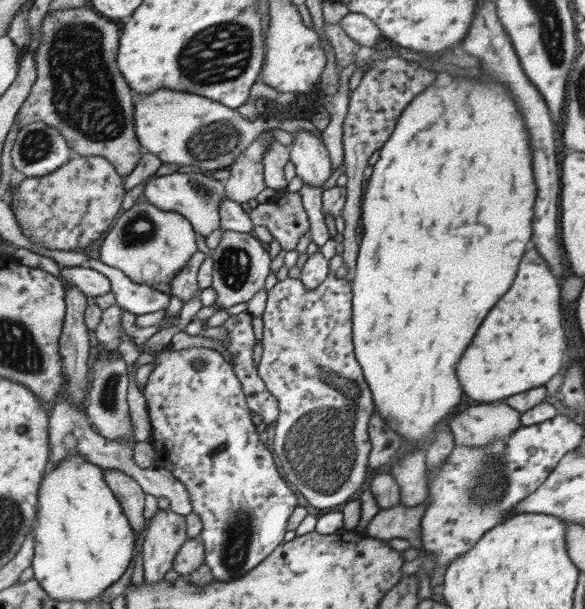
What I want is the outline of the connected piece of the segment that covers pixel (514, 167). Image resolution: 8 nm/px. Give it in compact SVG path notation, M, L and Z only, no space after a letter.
M483 71L479 73L481 83L473 83L473 79L457 75L445 87L429 85L423 89L401 110L397 123L390 137L379 149L379 159L372 167L367 187L363 191L360 205L361 241L355 261L355 270L350 281L352 346L357 363L362 369L365 383L370 389L374 409L387 422L387 425L400 435L400 439L409 445L423 441L434 431L435 425L443 417L451 417L457 411L461 401L461 387L455 379L455 363L461 357L463 349L469 345L475 329L481 319L487 315L491 305L509 289L517 263L525 251L525 245L531 237L531 219L533 219L533 203L535 203L535 183L531 171L531 149L529 149L529 133L523 125L521 113L517 111L507 87L501 83L493 83Z

